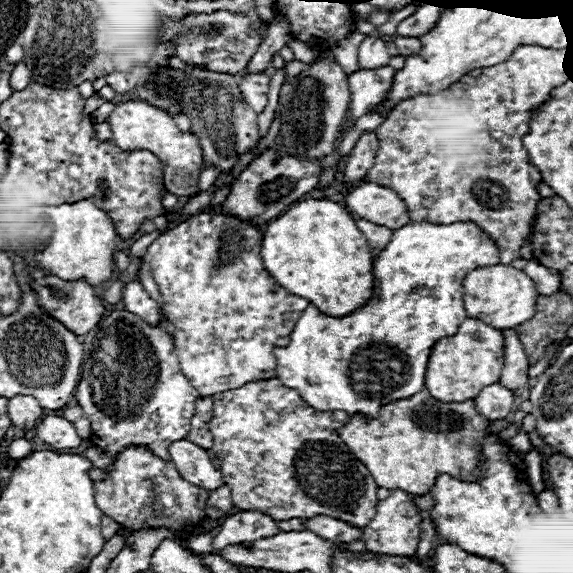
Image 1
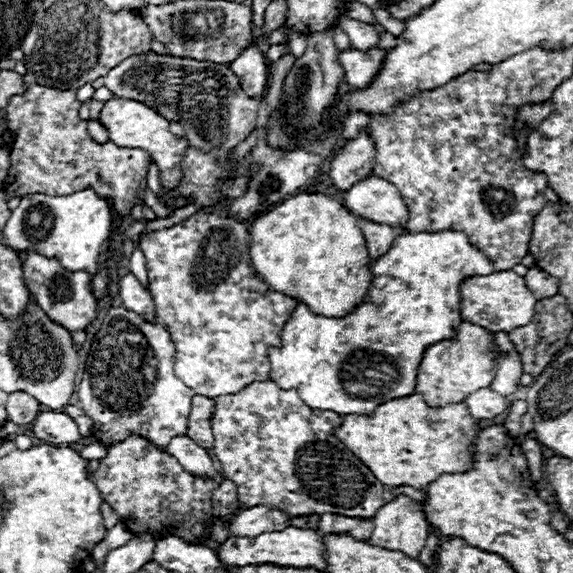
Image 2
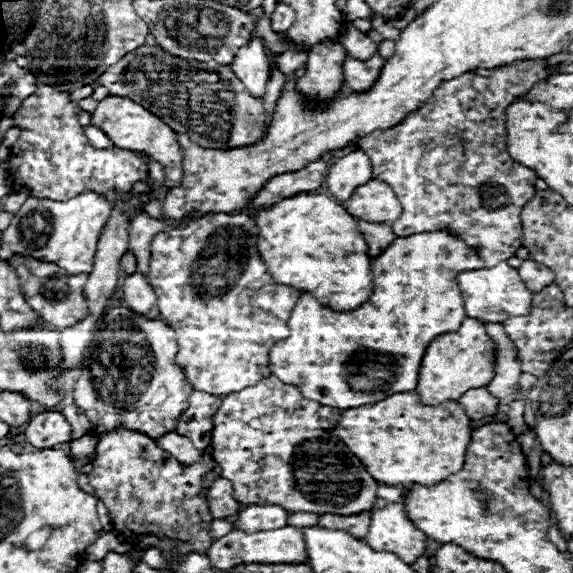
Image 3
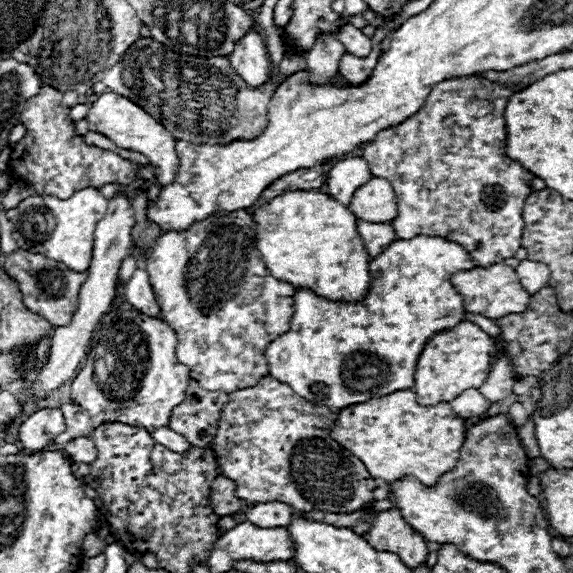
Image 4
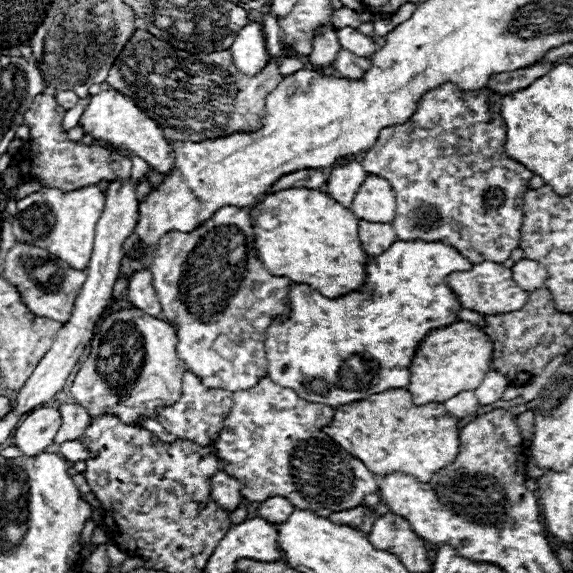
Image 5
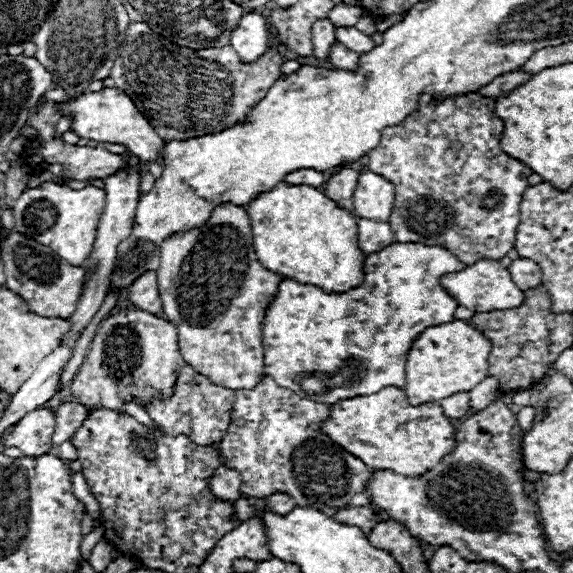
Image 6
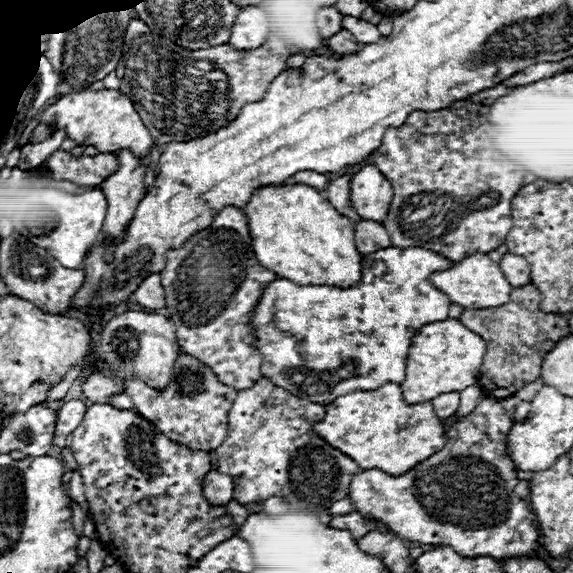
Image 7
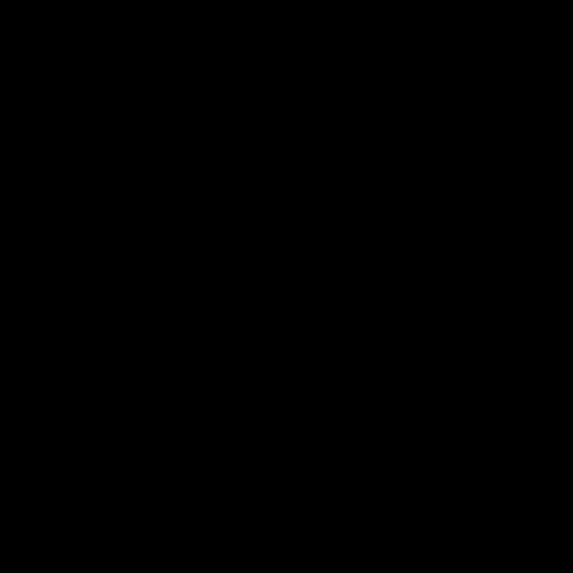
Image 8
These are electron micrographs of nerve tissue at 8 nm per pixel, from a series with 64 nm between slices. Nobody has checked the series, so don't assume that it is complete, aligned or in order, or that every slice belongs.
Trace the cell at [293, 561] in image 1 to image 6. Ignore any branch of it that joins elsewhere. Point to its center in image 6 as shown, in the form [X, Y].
[250, 541]

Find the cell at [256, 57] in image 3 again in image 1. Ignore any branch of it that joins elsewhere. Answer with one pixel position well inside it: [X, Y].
[254, 89]

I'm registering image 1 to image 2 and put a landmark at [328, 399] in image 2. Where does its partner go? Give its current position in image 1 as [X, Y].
[332, 396]

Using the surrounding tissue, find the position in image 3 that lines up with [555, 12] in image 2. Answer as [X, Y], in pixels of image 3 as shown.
[549, 14]

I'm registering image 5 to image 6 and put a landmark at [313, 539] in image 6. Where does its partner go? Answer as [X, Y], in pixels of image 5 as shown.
[313, 539]

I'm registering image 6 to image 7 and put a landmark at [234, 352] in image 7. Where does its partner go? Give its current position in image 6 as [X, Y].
[237, 354]

